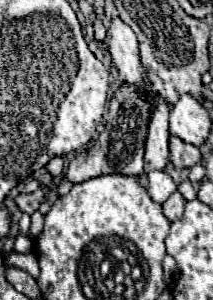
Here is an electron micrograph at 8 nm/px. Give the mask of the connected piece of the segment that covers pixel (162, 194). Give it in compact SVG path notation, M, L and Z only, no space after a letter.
M150 172L148 178L150 178L148 194L150 194L150 198L154 202L160 202L162 204L162 202L168 200L168 196L172 192L176 192L176 184L174 184L174 180L166 172Z

